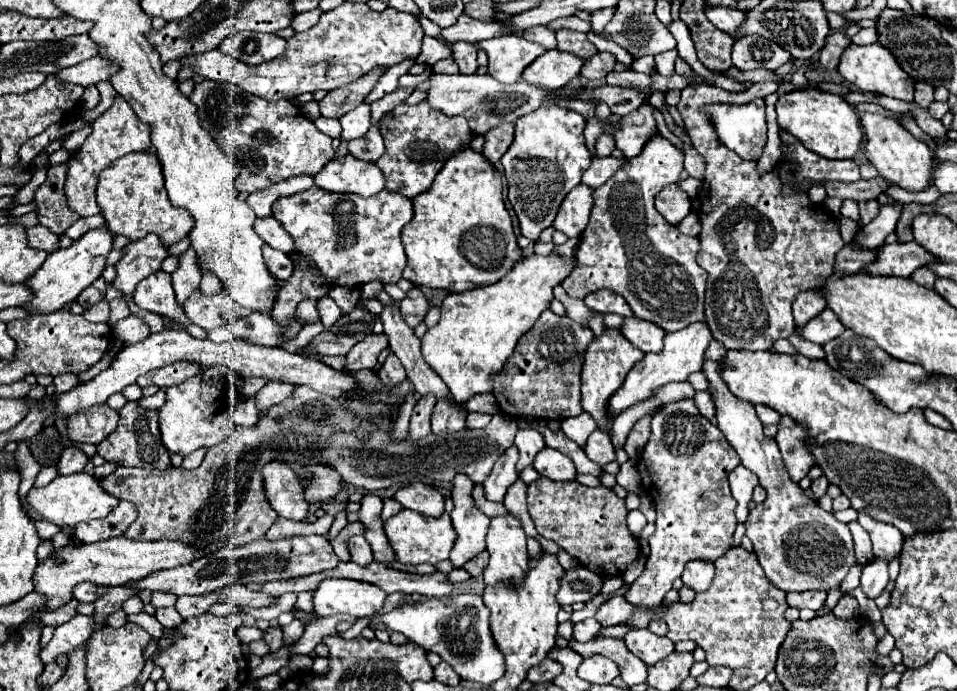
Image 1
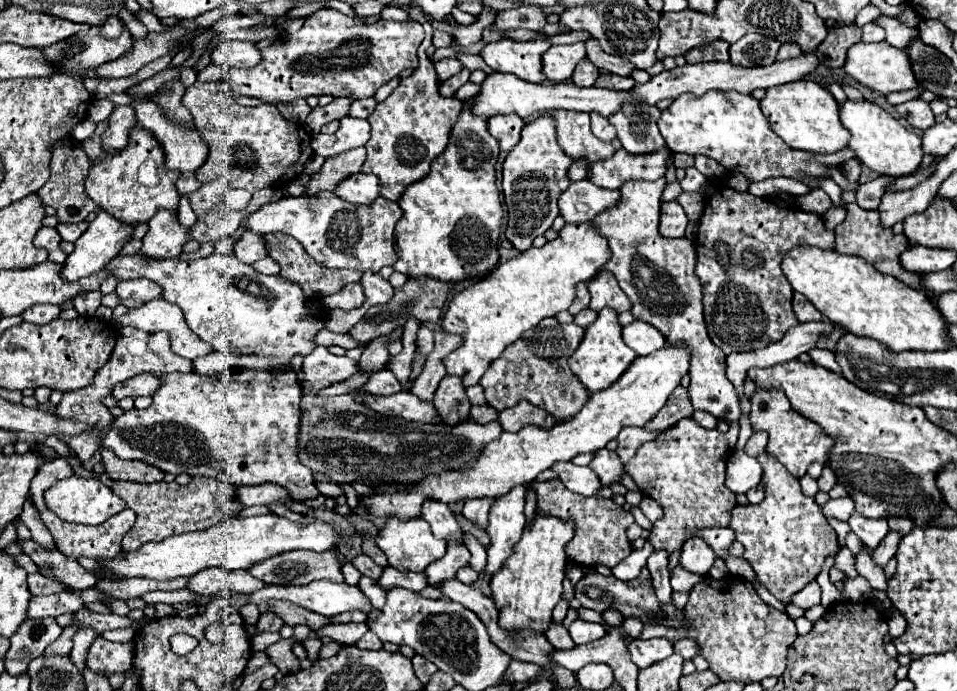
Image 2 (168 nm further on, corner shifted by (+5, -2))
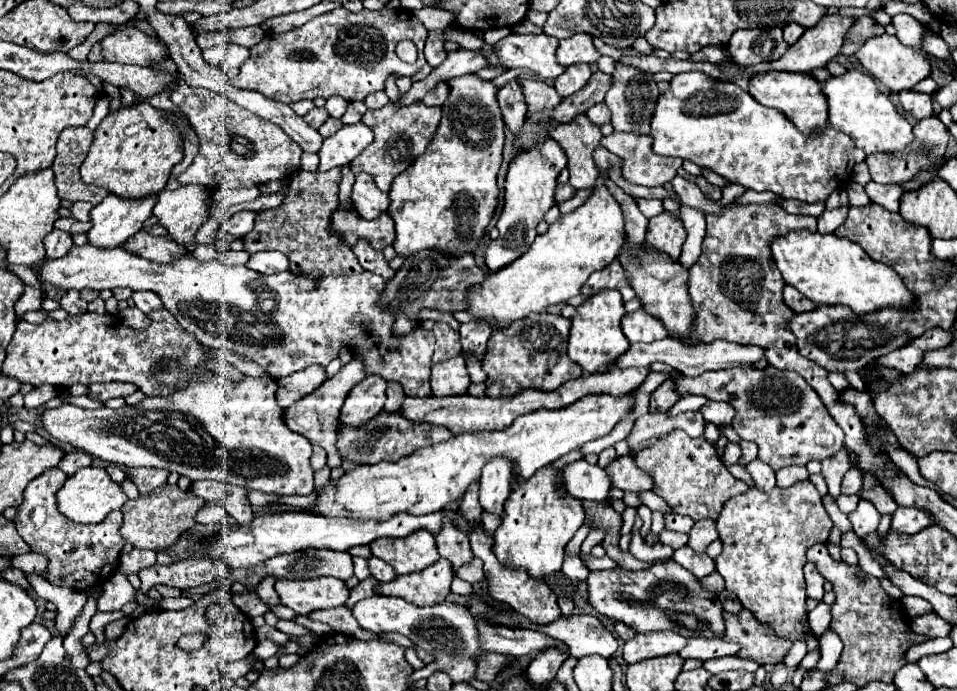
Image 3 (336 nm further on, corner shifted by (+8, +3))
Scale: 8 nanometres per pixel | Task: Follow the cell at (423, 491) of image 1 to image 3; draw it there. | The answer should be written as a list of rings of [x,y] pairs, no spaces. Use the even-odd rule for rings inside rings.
[[[444,521],[444,529],[440,529],[440,533],[436,533],[436,545],[438,545],[440,557],[448,559],[454,569],[468,563],[474,557],[468,535],[460,533],[460,529],[456,529],[456,525],[452,525],[452,521]]]

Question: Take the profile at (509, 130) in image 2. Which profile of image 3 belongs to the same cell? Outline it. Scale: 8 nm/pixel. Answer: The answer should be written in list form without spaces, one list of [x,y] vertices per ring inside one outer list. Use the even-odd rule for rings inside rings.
[[[516,79],[498,91],[498,105],[500,105],[502,117],[504,117],[506,129],[512,131],[512,135],[514,135],[520,129],[520,125],[524,125],[524,119],[526,119],[524,95],[522,95],[522,89]]]

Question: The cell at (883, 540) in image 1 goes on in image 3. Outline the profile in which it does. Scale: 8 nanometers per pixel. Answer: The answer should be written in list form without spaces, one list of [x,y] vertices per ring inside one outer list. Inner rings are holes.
[[[860,499],[858,507],[848,515],[848,519],[852,521],[852,527],[854,527],[854,533],[858,537],[866,537],[868,533],[874,533],[878,529],[878,523],[880,523],[880,513],[878,509],[866,501],[866,499]]]

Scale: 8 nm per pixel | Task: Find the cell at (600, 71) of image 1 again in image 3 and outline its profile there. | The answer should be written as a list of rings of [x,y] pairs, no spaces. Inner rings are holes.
[[[576,63],[572,67],[568,67],[560,77],[556,77],[554,81],[554,89],[558,91],[560,97],[570,97],[572,93],[576,93],[578,89],[582,89],[586,85],[586,81],[590,79],[592,69],[586,63]]]

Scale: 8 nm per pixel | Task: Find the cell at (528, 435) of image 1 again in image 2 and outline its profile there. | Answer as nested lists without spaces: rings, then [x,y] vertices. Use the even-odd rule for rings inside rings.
[[[515,486],[505,496],[493,500],[489,508],[489,526],[487,534],[491,544],[487,546],[487,566],[485,572],[495,574],[503,560],[511,554],[515,542],[519,542],[519,534],[525,526],[523,506],[526,503],[525,486]]]

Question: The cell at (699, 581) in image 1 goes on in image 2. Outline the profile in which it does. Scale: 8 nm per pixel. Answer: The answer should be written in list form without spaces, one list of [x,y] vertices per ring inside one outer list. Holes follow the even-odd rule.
[[[703,538],[687,540],[681,550],[683,550],[681,552],[681,566],[687,568],[689,572],[695,572],[701,576],[705,576],[709,572],[709,568],[713,566],[713,560],[717,558],[713,548]]]

